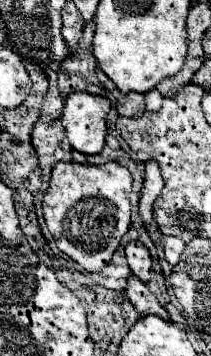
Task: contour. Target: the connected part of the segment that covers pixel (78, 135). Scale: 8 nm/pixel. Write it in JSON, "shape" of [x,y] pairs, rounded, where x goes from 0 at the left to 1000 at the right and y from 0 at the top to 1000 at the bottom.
{"shape":[[[336,261],[308,278],[299,357],[346,419],[450,435],[498,413],[507,379],[507,317],[526,312],[526,284],[507,272],[431,261]]]}

